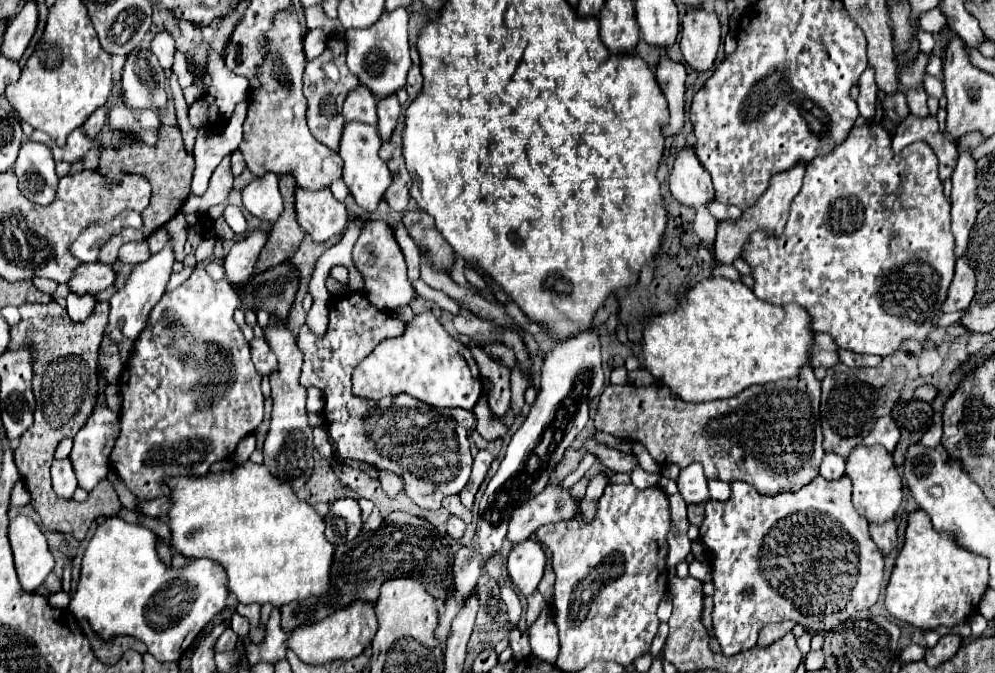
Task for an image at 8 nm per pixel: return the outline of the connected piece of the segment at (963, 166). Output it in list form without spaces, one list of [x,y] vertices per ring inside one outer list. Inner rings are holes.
[[[969,149],[959,153],[959,163],[951,175],[951,229],[955,235],[955,255],[961,257],[967,249],[969,231],[975,223],[975,215],[979,211],[977,199],[977,171],[975,159]]]

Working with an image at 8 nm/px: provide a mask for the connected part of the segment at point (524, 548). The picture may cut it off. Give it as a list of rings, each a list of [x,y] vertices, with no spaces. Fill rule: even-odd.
[[[527,539],[527,543],[513,547],[507,563],[513,589],[523,597],[533,595],[543,577],[545,561],[547,561],[545,549],[535,539]]]

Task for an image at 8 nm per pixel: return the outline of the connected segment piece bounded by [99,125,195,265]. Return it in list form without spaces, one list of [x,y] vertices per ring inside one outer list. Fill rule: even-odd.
[[[161,125],[157,147],[147,147],[143,143],[133,143],[131,139],[127,139],[127,135],[111,133],[111,139],[105,143],[105,149],[101,151],[99,171],[103,175],[107,175],[109,179],[115,179],[115,181],[121,177],[123,171],[127,171],[127,173],[141,173],[141,175],[145,175],[151,181],[153,195],[151,195],[151,203],[141,213],[143,223],[145,223],[143,225],[143,235],[139,235],[139,231],[127,229],[127,231],[121,231],[119,235],[115,235],[113,239],[109,239],[103,245],[101,263],[109,263],[111,265],[113,261],[117,261],[117,253],[119,253],[119,247],[123,243],[147,239],[147,235],[151,235],[155,229],[163,227],[171,217],[175,217],[179,213],[181,205],[185,203],[185,199],[189,195],[189,187],[191,187],[191,179],[193,179],[193,169],[195,169],[193,155],[185,149],[185,143],[183,143],[179,127]]]

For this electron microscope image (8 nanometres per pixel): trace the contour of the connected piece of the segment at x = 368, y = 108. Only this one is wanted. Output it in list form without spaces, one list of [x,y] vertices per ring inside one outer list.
[[[357,87],[347,95],[343,105],[345,121],[359,121],[367,125],[377,125],[377,99],[367,91],[367,87]]]

